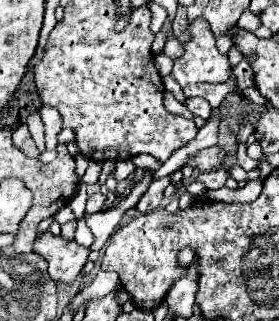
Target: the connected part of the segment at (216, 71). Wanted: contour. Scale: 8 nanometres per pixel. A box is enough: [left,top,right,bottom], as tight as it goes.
[173,18,229,88]

